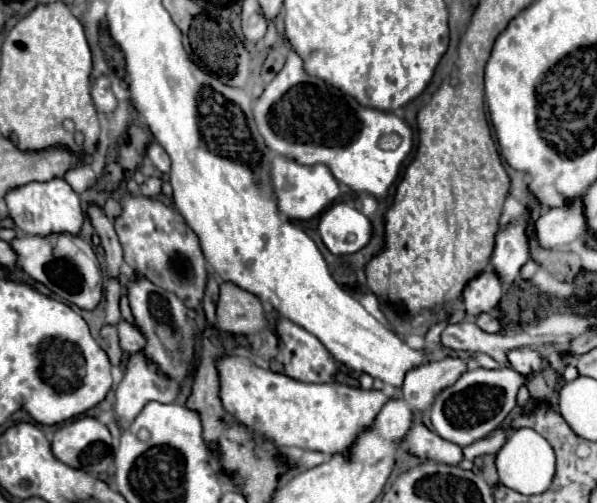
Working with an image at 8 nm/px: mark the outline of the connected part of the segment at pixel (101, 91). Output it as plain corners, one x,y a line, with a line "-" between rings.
103,75
99,79
95,79
93,87
91,87
91,97
93,97
93,103
97,107
97,111
105,113
105,115
111,115
117,107
117,99
109,87
109,77

